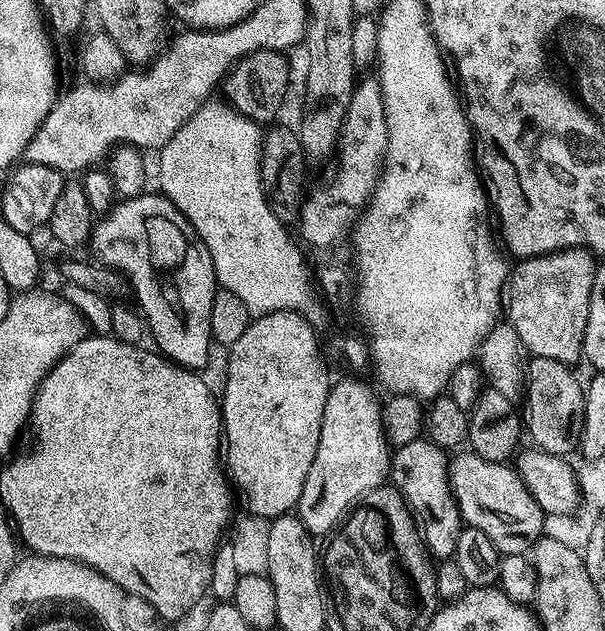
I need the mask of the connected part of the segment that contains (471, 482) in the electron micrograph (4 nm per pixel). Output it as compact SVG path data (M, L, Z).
M470 451L463 452L450 462L449 468L451 490L455 492L464 522L472 529L485 531L500 554L527 553L544 536L545 514L529 487L525 487L518 468L502 461L485 461Z

